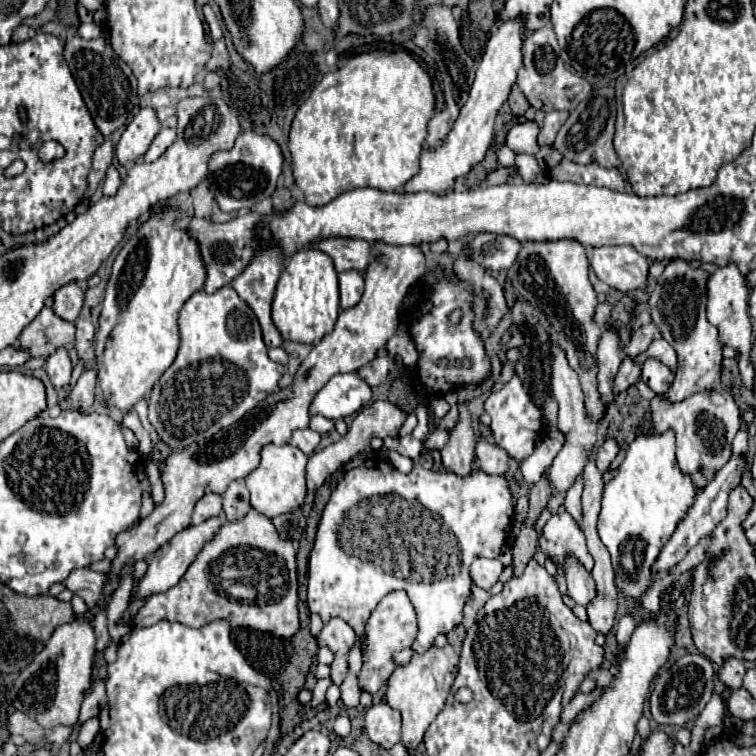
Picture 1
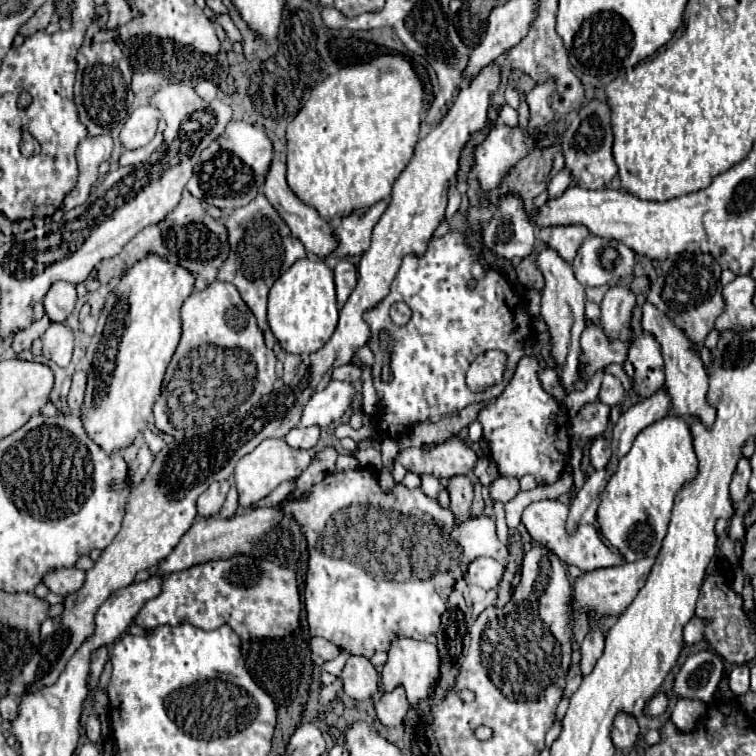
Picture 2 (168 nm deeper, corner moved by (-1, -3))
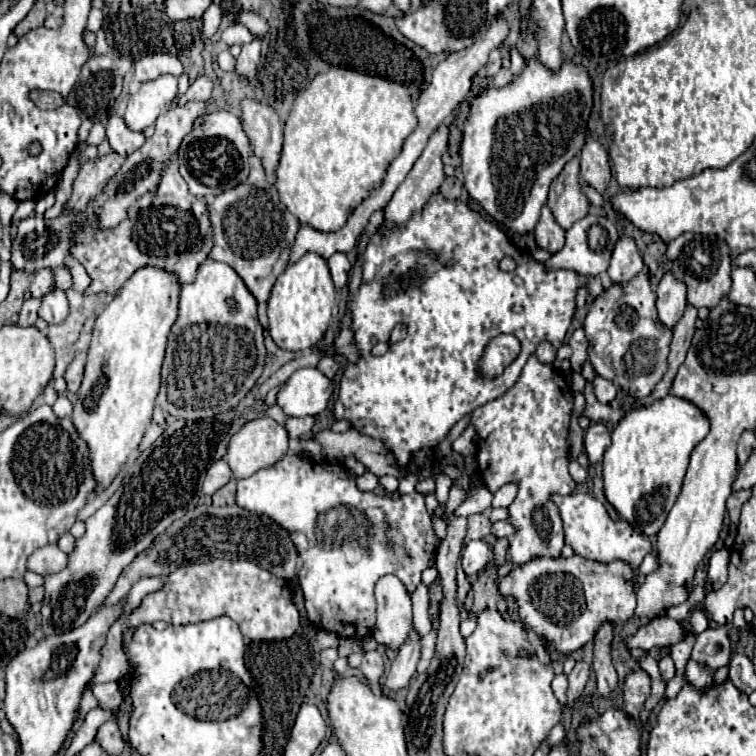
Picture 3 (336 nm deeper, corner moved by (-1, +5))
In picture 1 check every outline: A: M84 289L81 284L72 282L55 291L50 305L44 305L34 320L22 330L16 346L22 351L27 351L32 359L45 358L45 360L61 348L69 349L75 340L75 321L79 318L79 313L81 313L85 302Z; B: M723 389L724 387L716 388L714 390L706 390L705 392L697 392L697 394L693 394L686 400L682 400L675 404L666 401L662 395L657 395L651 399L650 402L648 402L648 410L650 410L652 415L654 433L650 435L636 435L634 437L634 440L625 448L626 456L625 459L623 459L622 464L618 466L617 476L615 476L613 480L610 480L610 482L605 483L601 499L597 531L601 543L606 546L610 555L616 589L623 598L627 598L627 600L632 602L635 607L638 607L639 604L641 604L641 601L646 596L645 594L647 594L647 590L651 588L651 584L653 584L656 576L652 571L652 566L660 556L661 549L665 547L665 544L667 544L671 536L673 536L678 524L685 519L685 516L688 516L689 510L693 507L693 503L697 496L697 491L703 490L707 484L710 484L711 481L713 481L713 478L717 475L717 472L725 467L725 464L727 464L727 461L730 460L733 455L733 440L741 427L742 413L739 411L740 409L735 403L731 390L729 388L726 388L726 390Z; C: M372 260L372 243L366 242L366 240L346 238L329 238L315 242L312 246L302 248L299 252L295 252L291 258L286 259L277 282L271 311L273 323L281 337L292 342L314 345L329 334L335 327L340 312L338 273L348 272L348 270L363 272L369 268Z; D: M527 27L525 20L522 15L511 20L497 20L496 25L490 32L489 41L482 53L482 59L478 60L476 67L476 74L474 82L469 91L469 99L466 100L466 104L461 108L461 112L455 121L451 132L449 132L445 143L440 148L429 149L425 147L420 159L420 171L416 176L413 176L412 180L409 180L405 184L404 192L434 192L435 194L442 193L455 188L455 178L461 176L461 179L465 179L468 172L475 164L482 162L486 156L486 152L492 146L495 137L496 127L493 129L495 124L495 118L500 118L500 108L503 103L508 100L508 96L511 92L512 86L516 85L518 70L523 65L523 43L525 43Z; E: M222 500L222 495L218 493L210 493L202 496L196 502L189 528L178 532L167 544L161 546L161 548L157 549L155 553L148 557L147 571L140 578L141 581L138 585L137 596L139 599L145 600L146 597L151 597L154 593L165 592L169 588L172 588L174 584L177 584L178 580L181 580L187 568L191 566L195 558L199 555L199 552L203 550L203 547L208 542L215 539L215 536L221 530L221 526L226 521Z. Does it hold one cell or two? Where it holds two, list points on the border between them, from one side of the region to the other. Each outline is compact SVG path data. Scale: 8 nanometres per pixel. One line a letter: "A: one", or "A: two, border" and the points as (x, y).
A: two, border (49, 305), (60, 317), (74, 323)
B: two, border (654, 433), (660, 434), (667, 430), (673, 433), (676, 464), (698, 490)
C: two, border (311, 246), (323, 251), (332, 261), (333, 267), (338, 272)
D: one
E: two, border (223, 515), (215, 515), (197, 525), (189, 525)

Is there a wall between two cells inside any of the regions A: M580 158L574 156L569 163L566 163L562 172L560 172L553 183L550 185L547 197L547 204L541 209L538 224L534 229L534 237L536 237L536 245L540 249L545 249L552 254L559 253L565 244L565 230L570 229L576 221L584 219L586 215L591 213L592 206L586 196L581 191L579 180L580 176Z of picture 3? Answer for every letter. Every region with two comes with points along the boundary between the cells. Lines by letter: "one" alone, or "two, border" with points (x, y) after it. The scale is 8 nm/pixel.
A: two, border (547, 204), (553, 218), (565, 229)

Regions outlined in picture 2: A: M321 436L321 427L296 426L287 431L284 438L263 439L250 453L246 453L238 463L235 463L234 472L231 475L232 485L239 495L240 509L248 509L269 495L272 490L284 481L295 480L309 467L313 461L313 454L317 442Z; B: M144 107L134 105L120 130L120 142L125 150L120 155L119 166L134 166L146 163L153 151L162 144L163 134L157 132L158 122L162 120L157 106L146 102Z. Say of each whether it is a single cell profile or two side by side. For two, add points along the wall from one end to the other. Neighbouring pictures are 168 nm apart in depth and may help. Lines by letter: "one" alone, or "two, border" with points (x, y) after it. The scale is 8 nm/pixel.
A: two, border (283, 440), (294, 448), (304, 448), (313, 451)
B: two, border (157, 132), (153, 139), (142, 146), (125, 150)

